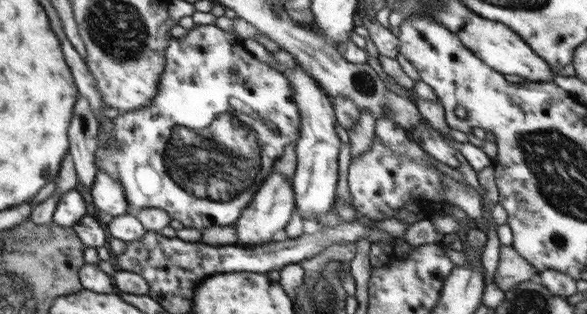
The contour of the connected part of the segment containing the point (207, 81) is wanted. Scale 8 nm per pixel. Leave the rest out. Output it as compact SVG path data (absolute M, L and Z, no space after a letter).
M197 24L188 30L186 36L174 38L167 48L166 72L162 75L162 83L158 95L151 105L136 109L136 111L121 112L114 118L112 131L106 127L100 128L98 137L98 150L96 153L96 166L99 170L105 170L114 178L117 178L126 189L129 201L129 214L137 215L144 208L158 208L167 211L173 221L183 223L185 228L204 230L211 227L225 227L237 224L247 206L259 193L259 188L264 184L267 174L271 171L273 163L283 155L283 147L288 143L295 143L301 131L301 115L298 113L297 103L293 98L293 89L290 82L279 70L261 61L251 50L246 48L244 39L235 37L233 33L227 33L215 24Z

